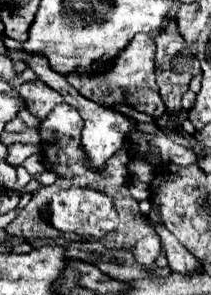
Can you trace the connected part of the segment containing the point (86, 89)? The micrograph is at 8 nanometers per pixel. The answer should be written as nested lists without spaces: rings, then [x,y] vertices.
[[[136,34],[130,42],[130,46],[126,46],[126,50],[122,50],[122,54],[118,54],[118,58],[114,58],[114,66],[110,66],[110,70],[106,70],[106,74],[66,74],[64,78],[86,98],[104,104],[104,106],[116,106],[116,104],[126,104],[138,112],[150,114],[152,118],[160,118],[166,110],[160,94],[158,94],[158,86],[154,80],[154,52],[156,52],[156,44],[148,34]]]

